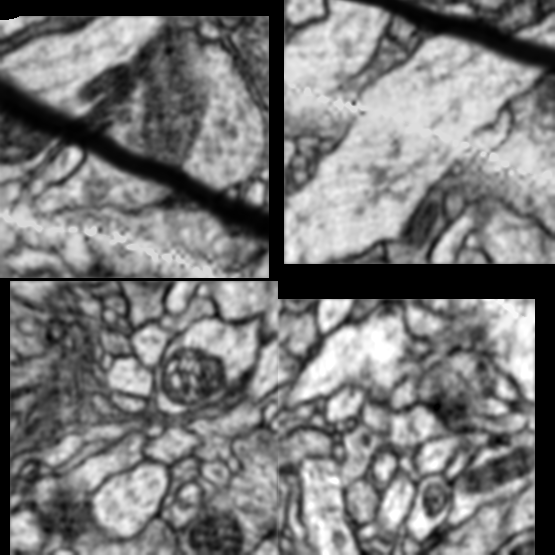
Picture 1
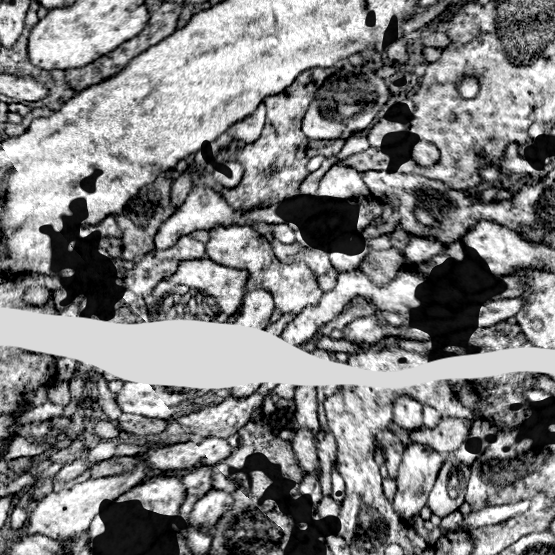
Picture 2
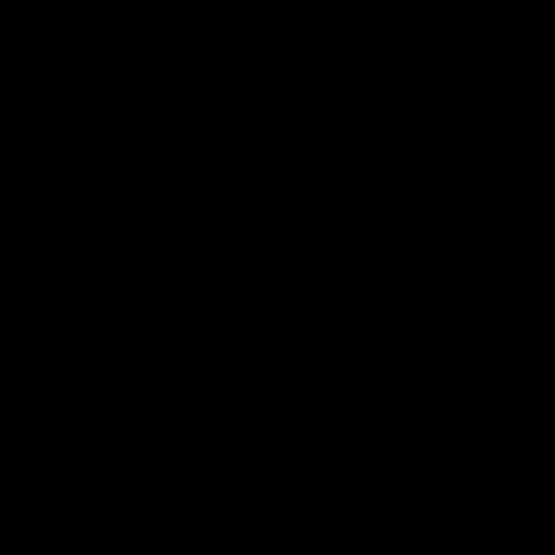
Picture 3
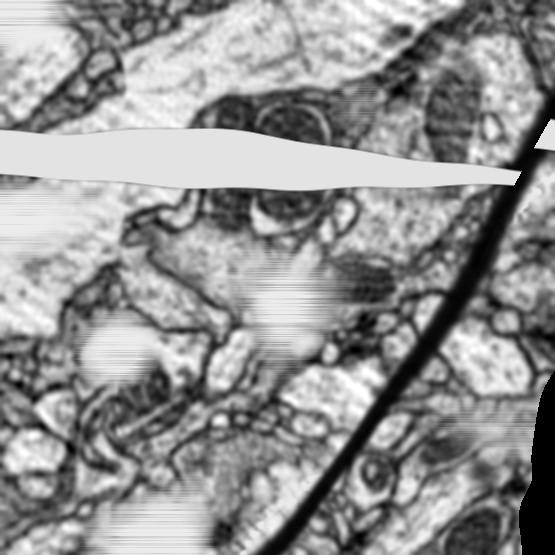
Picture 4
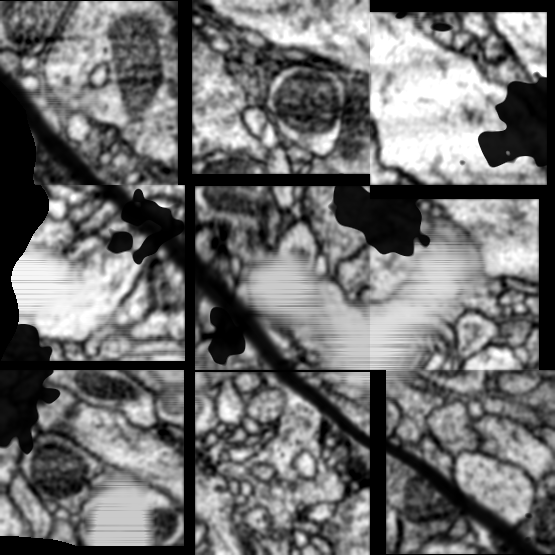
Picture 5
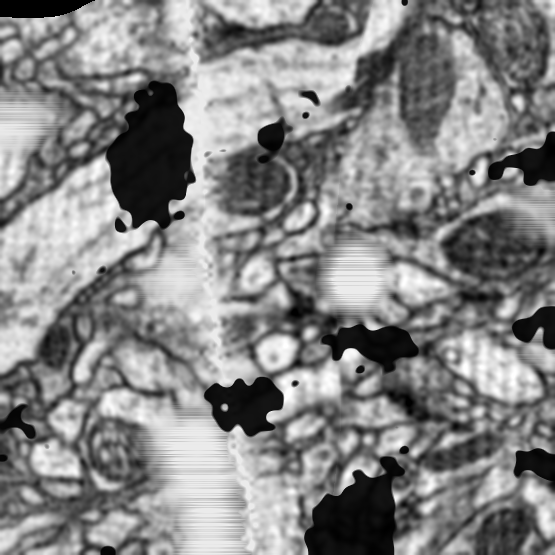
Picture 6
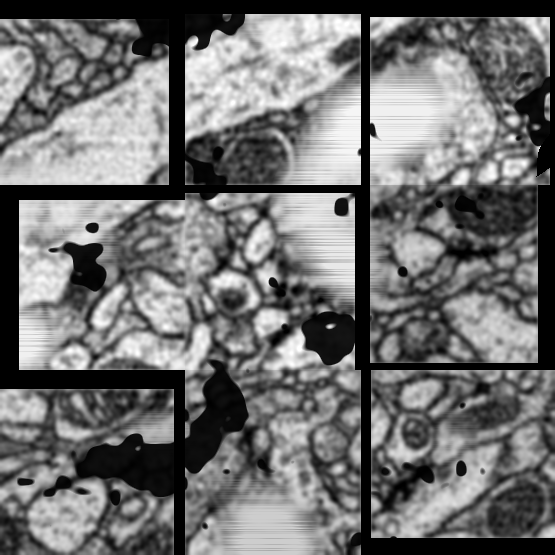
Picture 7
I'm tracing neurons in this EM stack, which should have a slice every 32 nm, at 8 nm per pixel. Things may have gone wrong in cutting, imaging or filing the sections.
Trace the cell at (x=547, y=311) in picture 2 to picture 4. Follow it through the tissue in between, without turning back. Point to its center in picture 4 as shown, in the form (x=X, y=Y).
(x=494, y=367)

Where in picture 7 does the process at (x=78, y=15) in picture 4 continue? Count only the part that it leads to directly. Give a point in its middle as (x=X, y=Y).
(x=25, y=23)

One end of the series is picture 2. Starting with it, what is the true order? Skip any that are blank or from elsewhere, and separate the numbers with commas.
2, 6, 1, 7, 5, 4

